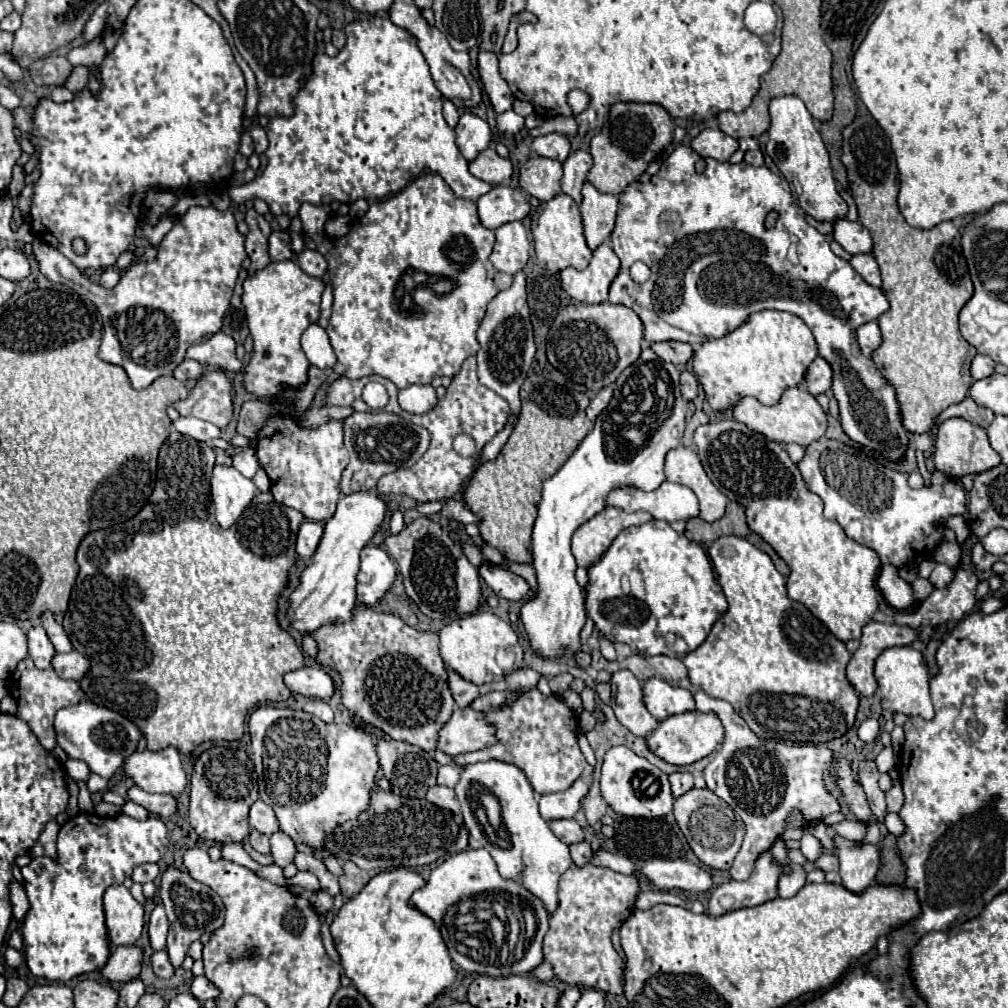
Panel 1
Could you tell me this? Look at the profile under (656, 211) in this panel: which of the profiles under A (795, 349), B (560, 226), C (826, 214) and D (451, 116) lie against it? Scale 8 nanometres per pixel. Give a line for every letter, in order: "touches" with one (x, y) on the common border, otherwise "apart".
A: touches (776, 310)
B: apart
C: touches (792, 193)
D: apart

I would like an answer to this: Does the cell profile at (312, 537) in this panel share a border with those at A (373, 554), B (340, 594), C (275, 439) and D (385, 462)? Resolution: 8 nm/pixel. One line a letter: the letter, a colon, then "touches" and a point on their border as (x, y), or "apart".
A: apart
B: touches (318, 541)
C: touches (313, 520)
D: apart

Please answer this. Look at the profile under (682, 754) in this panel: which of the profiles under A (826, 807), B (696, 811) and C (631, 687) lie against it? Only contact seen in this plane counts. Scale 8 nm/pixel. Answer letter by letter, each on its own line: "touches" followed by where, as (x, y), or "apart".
A: touches (721, 723)
B: apart
C: touches (653, 730)

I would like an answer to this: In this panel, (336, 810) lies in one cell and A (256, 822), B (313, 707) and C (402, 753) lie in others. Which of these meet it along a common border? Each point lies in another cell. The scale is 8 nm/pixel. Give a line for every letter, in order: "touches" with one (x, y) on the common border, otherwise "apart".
A: touches (272, 810)
B: touches (315, 715)
C: touches (377, 757)

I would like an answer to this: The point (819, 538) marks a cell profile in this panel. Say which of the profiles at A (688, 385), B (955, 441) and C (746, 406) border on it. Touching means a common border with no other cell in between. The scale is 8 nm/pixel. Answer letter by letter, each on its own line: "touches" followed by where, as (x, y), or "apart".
A: apart
B: apart
C: touches (756, 431)

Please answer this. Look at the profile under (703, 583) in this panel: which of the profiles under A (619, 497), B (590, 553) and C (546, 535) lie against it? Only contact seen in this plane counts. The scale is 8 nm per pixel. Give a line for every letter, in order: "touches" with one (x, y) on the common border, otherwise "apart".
A: touches (662, 520)
B: touches (616, 536)
C: touches (584, 604)

